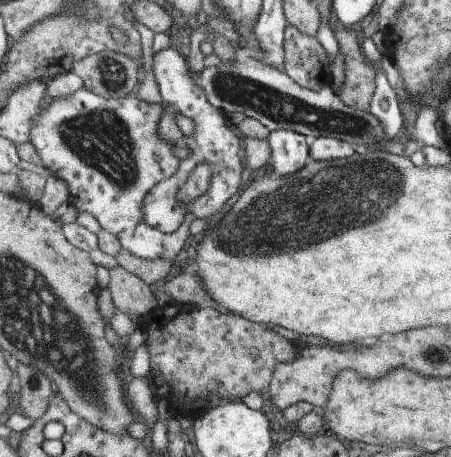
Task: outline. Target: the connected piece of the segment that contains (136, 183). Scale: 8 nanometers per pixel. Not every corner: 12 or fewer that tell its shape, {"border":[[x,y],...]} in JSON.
{"border":[[85,87],[41,110],[32,143],[70,202],[139,258],[182,259],[143,202],[177,172],[164,103]]}

